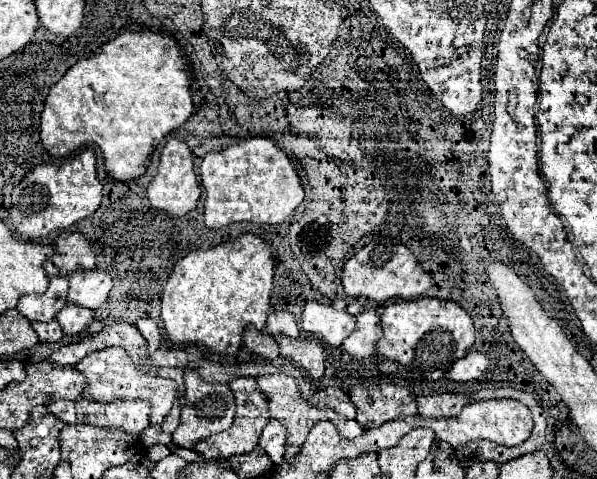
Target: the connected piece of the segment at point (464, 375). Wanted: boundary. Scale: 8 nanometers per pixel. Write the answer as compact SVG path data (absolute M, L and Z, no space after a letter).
M478 356L476 360L458 360L452 368L450 368L450 380L454 382L468 382L468 380L476 380L484 374L488 366L488 360L484 360L482 356Z

